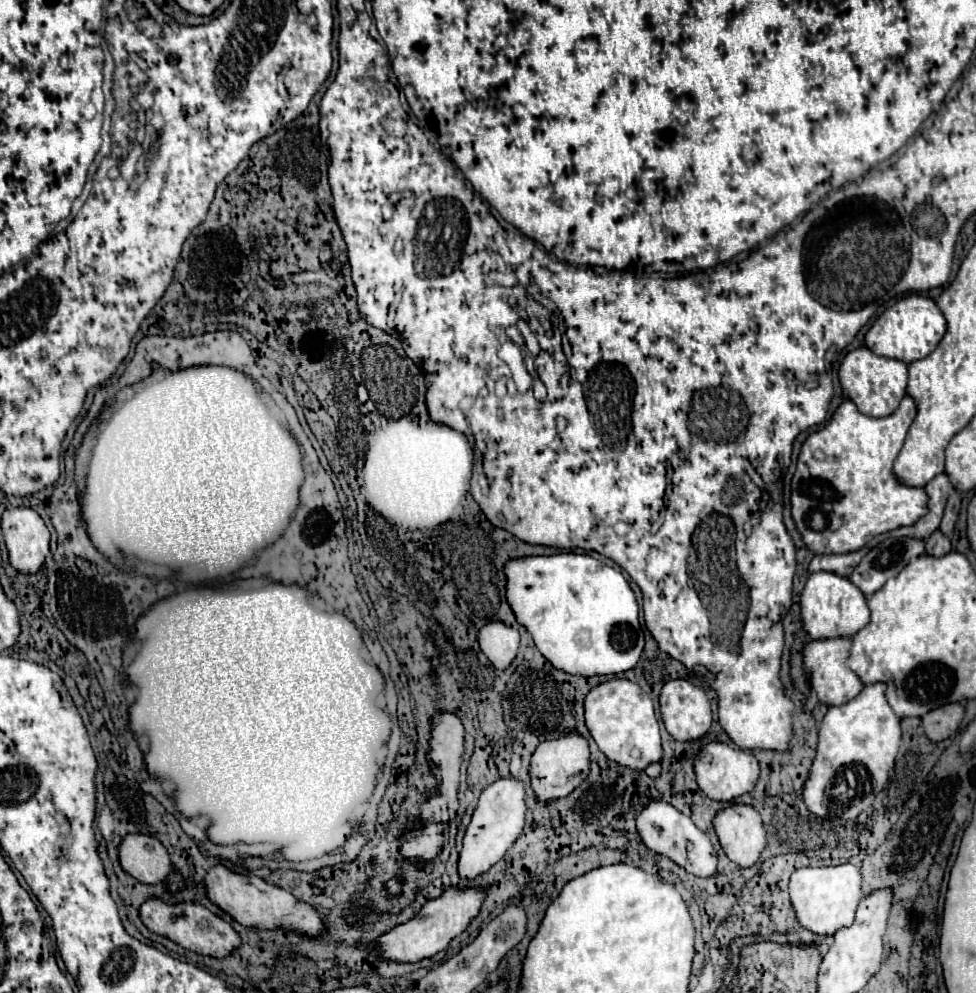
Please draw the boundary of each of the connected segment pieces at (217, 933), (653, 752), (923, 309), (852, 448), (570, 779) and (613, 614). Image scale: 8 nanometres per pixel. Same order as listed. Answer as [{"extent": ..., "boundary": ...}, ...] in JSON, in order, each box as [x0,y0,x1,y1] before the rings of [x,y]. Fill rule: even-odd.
[{"extent":[140,899,240,959],"boundary":[[[148,899],[140,907],[140,917],[142,917],[144,925],[150,931],[168,937],[174,943],[178,943],[180,947],[190,949],[190,951],[194,951],[198,955],[210,955],[210,957],[222,959],[222,957],[232,955],[240,947],[238,931],[234,931],[234,927],[230,923],[226,923],[224,919],[214,915],[210,909],[206,909],[202,905],[196,905],[196,903],[168,905],[168,903],[160,901],[160,899]]]},{"extent":[584,679,662,769],"boundary":[[[610,679],[596,685],[584,699],[584,717],[592,739],[610,761],[630,769],[644,769],[648,763],[662,759],[662,741],[654,703],[638,683],[628,679]]]},{"extent":[864,295,946,363],"boundary":[[[908,295],[900,301],[896,301],[892,307],[888,307],[868,329],[864,343],[866,347],[882,357],[898,359],[904,363],[912,363],[916,359],[926,357],[936,349],[940,339],[946,333],[946,319],[936,307],[936,303],[928,297],[920,295]]]},{"extent":[790,397,926,555],"boundary":[[[904,397],[898,409],[888,417],[866,417],[862,415],[852,401],[844,401],[832,415],[832,419],[818,431],[810,433],[808,439],[802,443],[796,471],[790,483],[790,505],[792,505],[792,519],[806,543],[808,551],[814,555],[840,555],[852,553],[862,549],[872,537],[912,525],[926,513],[926,491],[920,487],[904,487],[892,475],[892,463],[900,453],[906,431],[916,417],[916,405],[912,397]]]},{"extent":[530,733,590,803],"boundary":[[[570,733],[570,737],[560,737],[556,741],[540,743],[530,759],[530,785],[536,799],[540,803],[550,803],[572,793],[590,773],[588,759],[590,759],[588,743],[584,737],[578,737],[578,733]]]},{"extent":[504,553,644,677],"boundary":[[[556,553],[556,555],[536,555],[536,557],[518,557],[518,559],[508,559],[504,565],[504,575],[506,575],[506,601],[512,607],[516,621],[520,625],[526,627],[526,631],[532,635],[538,651],[556,667],[562,669],[566,673],[574,673],[574,675],[582,675],[582,677],[592,677],[592,675],[610,675],[610,673],[624,673],[628,669],[632,669],[636,665],[636,661],[640,659],[642,647],[644,647],[644,635],[640,631],[640,623],[638,623],[638,603],[636,597],[628,585],[628,581],[624,579],[624,575],[620,571],[616,571],[614,567],[594,559],[592,555],[580,555],[580,553]]]}]

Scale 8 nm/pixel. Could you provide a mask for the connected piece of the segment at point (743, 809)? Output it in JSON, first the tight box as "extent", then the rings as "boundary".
{"extent":[714,803,766,867],"boundary":[[[742,803],[728,805],[714,815],[718,841],[730,861],[740,867],[752,867],[766,847],[766,831],[760,813]]]}

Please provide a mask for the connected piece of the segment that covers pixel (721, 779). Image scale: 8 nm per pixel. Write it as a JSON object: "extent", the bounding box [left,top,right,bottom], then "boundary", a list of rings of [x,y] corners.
{"extent":[696,743,760,801],"boundary":[[[706,743],[702,751],[696,757],[696,783],[698,787],[716,801],[732,801],[734,797],[740,797],[754,789],[758,781],[760,769],[758,761],[752,753],[746,753],[742,749],[734,749],[726,743]]]}

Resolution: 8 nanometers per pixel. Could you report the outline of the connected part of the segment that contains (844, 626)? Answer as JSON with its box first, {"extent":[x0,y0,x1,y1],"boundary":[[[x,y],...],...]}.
{"extent":[800,573,870,639],"boundary":[[[812,573],[806,581],[800,599],[802,607],[802,623],[804,631],[812,639],[834,639],[834,637],[854,637],[858,629],[862,629],[870,621],[870,611],[866,605],[866,597],[850,585],[846,577],[838,577],[834,573]]]}

